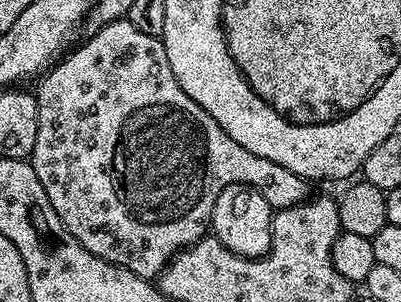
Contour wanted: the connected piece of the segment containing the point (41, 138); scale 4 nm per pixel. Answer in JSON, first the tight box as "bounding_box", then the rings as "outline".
{"bounding_box":[29,18,308,280],"outline":[[[119,18],[115,22],[105,24],[100,30],[94,31],[90,37],[88,42],[81,43],[64,62],[56,61],[39,78],[44,77],[39,82],[39,90],[34,91],[37,100],[37,116],[39,117],[37,120],[37,144],[33,144],[33,152],[29,159],[32,168],[37,172],[37,180],[41,180],[41,188],[45,188],[45,196],[49,196],[49,204],[53,204],[53,212],[57,212],[57,216],[61,216],[61,224],[65,224],[65,228],[69,228],[73,240],[77,240],[77,244],[81,244],[81,248],[93,252],[93,256],[97,256],[101,260],[133,272],[137,276],[155,280],[179,251],[187,246],[192,246],[208,233],[213,204],[217,204],[217,196],[221,196],[221,192],[225,188],[229,188],[229,184],[245,184],[257,188],[257,192],[261,192],[261,196],[265,196],[265,200],[275,212],[293,208],[297,204],[308,201],[308,179],[297,176],[297,172],[289,172],[289,168],[281,168],[281,164],[273,164],[273,160],[265,160],[265,156],[253,156],[253,152],[241,148],[241,144],[237,144],[237,140],[233,140],[233,136],[225,133],[217,124],[217,120],[213,120],[213,116],[209,116],[209,112],[205,112],[205,108],[197,105],[187,95],[185,88],[181,88],[181,84],[177,84],[177,80],[173,76],[173,68],[169,68],[169,56],[165,56],[165,44],[162,37],[154,38],[149,36],[149,32],[141,32],[141,28],[133,28],[133,24],[126,18]]]}

